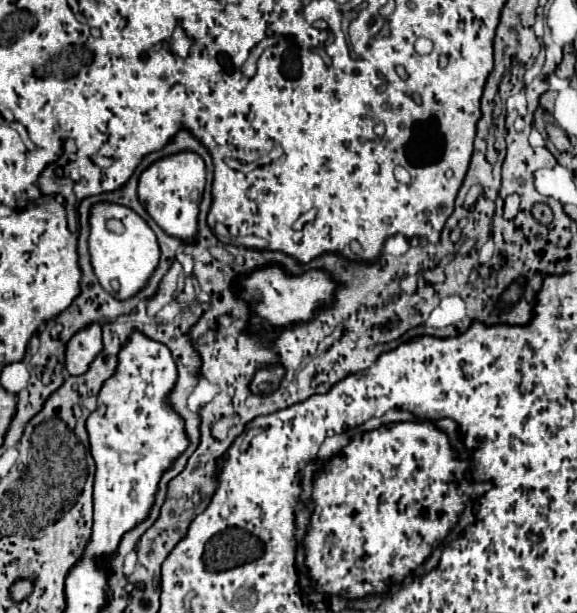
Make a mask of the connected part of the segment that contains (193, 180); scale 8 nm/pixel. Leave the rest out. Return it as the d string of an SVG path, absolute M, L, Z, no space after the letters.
M191 150L177 152L165 158L159 158L151 166L147 166L139 176L137 196L143 208L149 212L149 216L169 234L175 238L181 238L185 242L191 242L195 236L197 226L197 214L199 214L199 200L195 198L203 194L205 188L205 164L203 158Z

